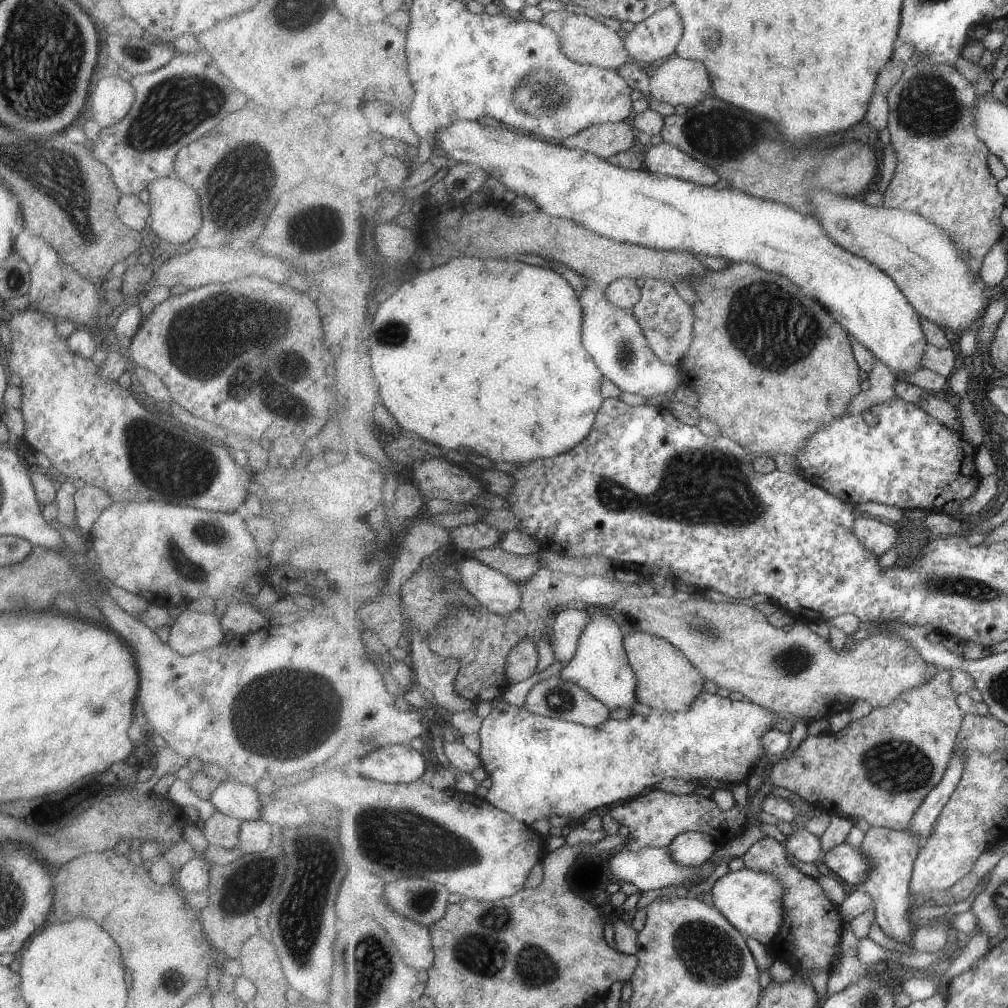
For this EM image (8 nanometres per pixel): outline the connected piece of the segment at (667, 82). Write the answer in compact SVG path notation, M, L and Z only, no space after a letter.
M672 56L660 63L660 68L650 80L651 98L668 102L675 106L684 104L688 109L696 108L701 102L714 97L713 82L711 74L705 62L694 59L683 59L680 56Z

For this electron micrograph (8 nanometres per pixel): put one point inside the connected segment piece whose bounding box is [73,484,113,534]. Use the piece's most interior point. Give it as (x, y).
(90, 501)

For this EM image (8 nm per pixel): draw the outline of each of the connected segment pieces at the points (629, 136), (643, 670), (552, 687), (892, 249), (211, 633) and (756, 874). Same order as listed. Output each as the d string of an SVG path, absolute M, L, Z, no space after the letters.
M633 120L619 123L602 123L591 126L583 133L568 137L562 144L573 149L582 149L609 159L634 148L638 130Z
M646 632L628 635L625 645L638 677L638 702L655 709L684 712L703 694L707 676L692 662L692 659L667 638Z
M561 676L549 677L546 680L536 684L525 704L534 714L543 717L554 717L561 721L574 721L587 727L596 727L603 725L612 716L612 709L603 700L600 700L592 691L585 689L572 681L565 681Z
M820 191L811 194L811 199L816 204L815 214L818 214L816 218L824 225L827 233L846 250L867 258L892 278L896 278L896 282L922 317L940 326L961 330L962 333L970 330L974 322L983 317L989 305L986 296L987 283L983 281L981 272L976 273L968 264L968 260L962 260L958 256L960 252L955 240L943 227L916 212L874 208L864 202L864 197L846 197L831 191Z
M186 609L170 627L167 644L183 657L211 649L225 638L225 634L220 630L220 621L215 610L212 613L203 613Z
M746 867L731 871L720 878L713 889L714 902L745 935L759 940L771 948L776 936L783 929L787 907L783 901L787 896L787 886L778 875L757 871Z

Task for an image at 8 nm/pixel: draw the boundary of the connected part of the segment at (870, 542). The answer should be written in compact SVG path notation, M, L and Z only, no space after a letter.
M859 516L855 526L856 534L861 538L864 546L867 546L872 553L879 558L896 546L898 542L898 530L892 524L886 524L876 518L863 518Z

